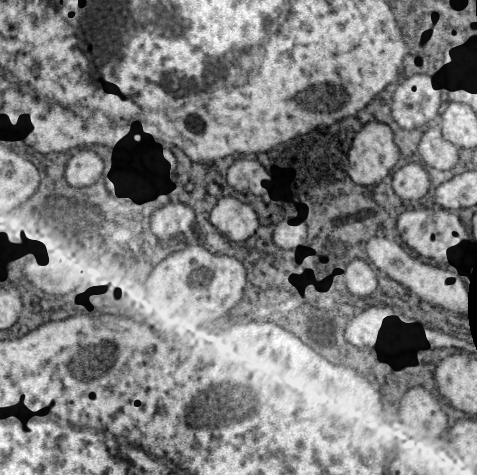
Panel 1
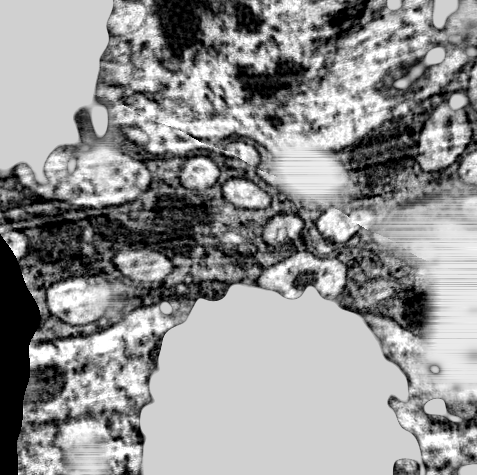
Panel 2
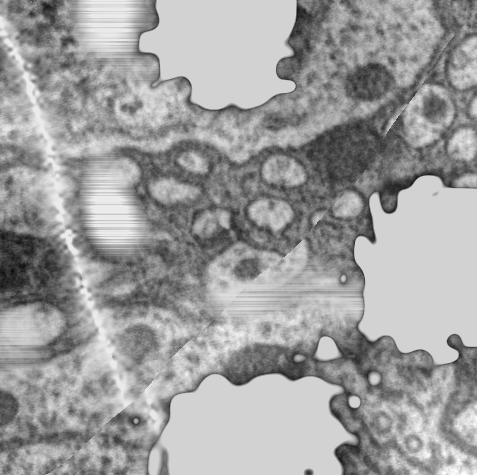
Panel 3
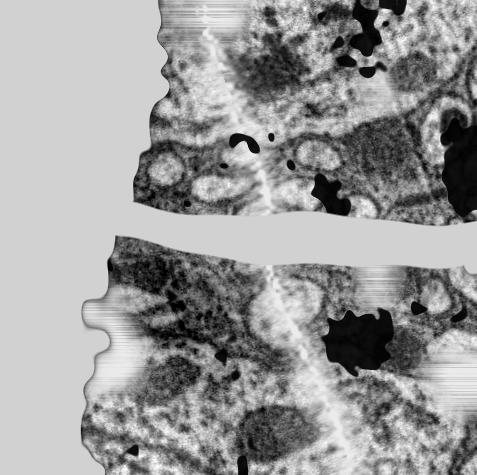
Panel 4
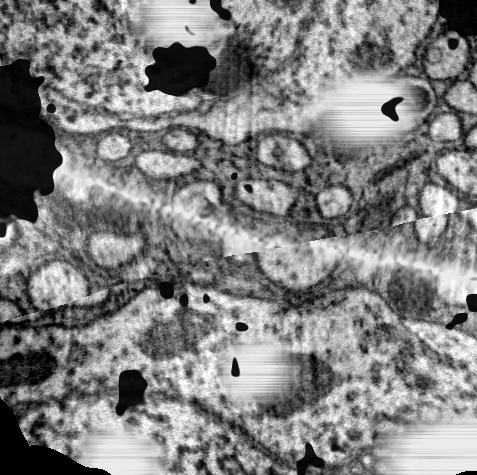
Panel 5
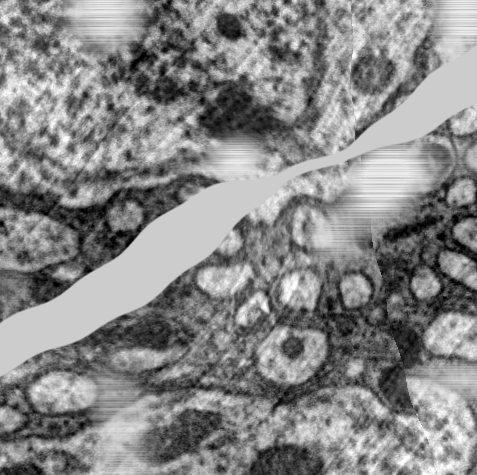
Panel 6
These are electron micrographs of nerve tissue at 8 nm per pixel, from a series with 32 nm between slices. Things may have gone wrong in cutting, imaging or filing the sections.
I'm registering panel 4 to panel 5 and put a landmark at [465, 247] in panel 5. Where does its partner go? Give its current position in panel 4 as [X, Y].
[473, 321]

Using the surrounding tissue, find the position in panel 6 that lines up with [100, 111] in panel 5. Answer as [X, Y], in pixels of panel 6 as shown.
[101, 174]

